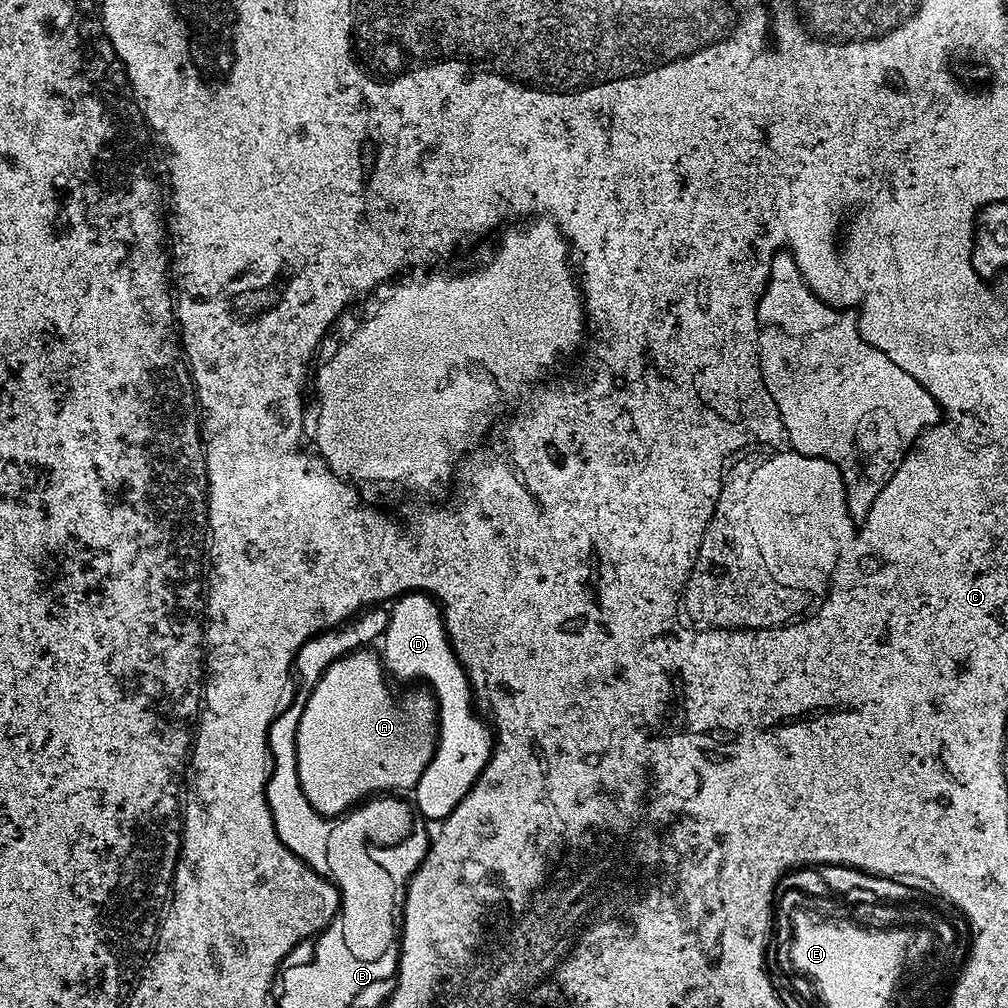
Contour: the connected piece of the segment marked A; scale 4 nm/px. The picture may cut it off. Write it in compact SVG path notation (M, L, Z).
M353 650L346 656L340 656L332 664L325 668L320 675L320 681L316 683L316 696L312 696L312 704L308 704L308 709L304 711L304 724L300 724L300 737L296 743L298 759L300 760L300 776L304 776L304 788L308 788L308 796L316 800L316 808L324 808L324 812L336 812L336 808L344 808L348 800L358 802L358 798L363 796L371 797L372 792L396 792L399 788L412 790L419 785L422 774L430 762L430 758L436 749L436 737L438 735L438 721L436 718L436 697L423 687L416 686L413 692L408 692L400 701L396 701L394 693L388 689L390 685L389 677L382 663L381 657L376 656L372 650Z

